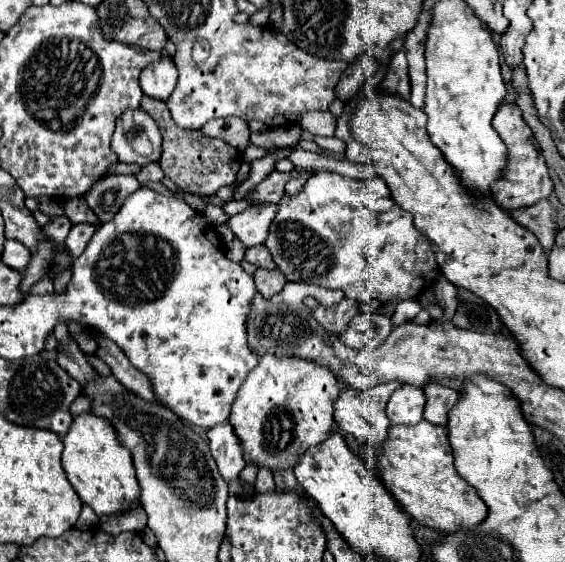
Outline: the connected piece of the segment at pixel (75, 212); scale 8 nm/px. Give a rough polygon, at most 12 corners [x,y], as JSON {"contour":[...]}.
{"contour":[[70,199],[64,213],[74,223],[100,225],[100,219],[86,201]]}

